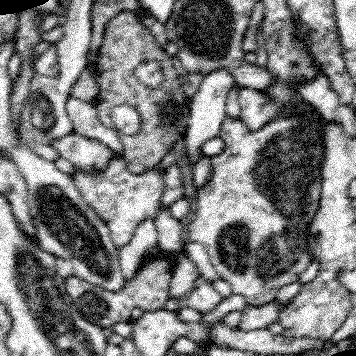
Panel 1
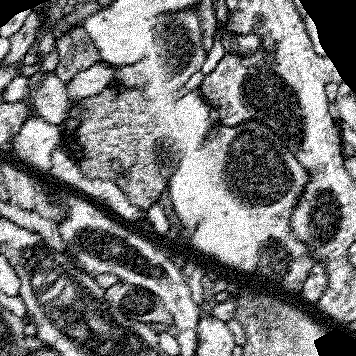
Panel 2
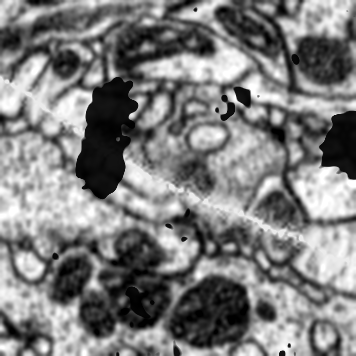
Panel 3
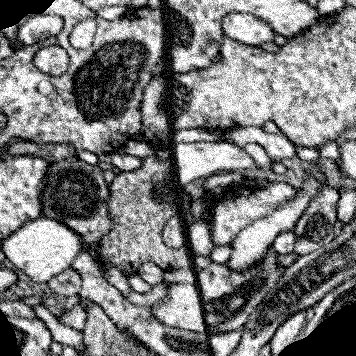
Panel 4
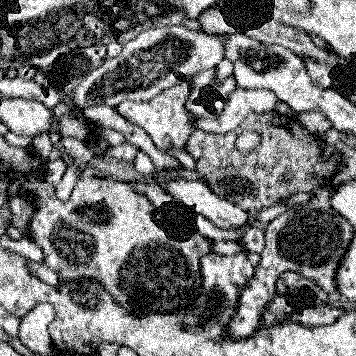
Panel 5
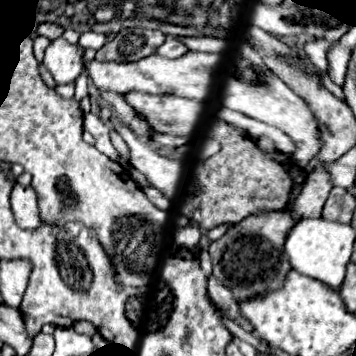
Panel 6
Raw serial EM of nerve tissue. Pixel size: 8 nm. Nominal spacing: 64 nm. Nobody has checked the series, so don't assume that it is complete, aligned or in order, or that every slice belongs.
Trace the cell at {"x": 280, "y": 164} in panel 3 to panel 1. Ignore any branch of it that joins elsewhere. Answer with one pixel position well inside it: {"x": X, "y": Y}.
{"x": 164, "y": 110}

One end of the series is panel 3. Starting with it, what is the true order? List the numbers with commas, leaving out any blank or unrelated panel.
3, 4, 6, 2, 5, 1

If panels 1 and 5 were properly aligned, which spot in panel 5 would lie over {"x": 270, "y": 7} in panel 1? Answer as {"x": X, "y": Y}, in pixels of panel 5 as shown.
{"x": 321, "y": 309}

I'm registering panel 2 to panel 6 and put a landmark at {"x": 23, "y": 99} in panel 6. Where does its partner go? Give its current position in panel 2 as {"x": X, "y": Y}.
{"x": 268, "y": 355}

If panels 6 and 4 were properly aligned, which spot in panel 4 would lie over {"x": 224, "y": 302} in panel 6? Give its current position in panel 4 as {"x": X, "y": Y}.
{"x": 46, "y": 149}

